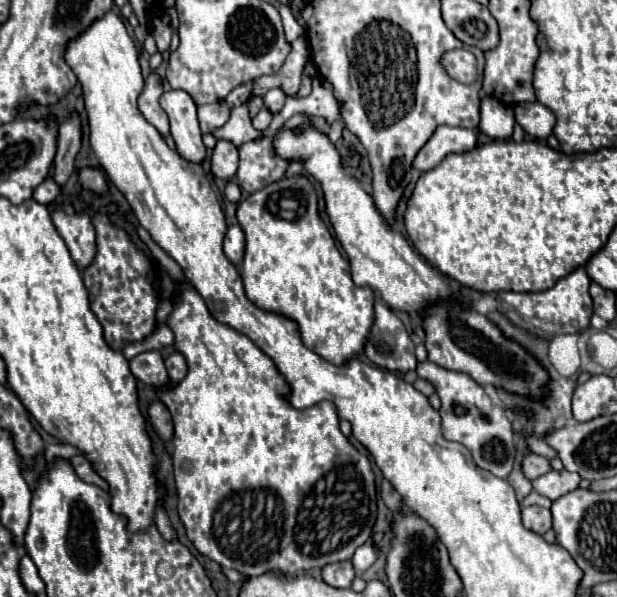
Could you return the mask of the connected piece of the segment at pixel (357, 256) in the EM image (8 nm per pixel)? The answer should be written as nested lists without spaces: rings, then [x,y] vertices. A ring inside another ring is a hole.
[[[287,129],[275,135],[275,151],[279,157],[289,161],[303,159],[305,171],[319,179],[327,205],[325,211],[331,217],[337,239],[349,257],[355,285],[377,289],[389,307],[401,311],[421,311],[423,307],[433,305],[437,299],[449,299],[455,293],[429,263],[419,259],[405,237],[383,221],[373,199],[361,189],[359,181],[341,167],[339,151],[335,145],[331,145],[327,135],[319,133],[317,129],[309,129],[299,135],[293,129]]]

